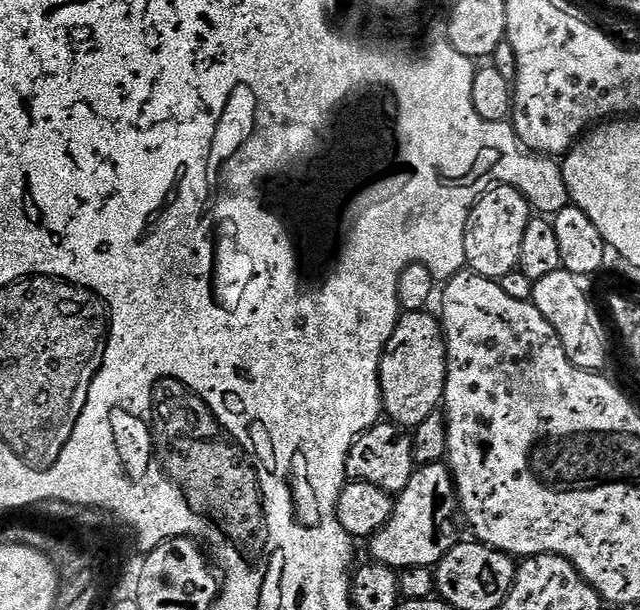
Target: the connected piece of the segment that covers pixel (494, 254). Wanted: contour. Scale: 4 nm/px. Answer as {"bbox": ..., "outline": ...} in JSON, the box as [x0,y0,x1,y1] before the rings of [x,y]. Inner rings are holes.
{"bbox":[463,185,532,281],"outline":[[[506,185],[490,187],[473,205],[467,218],[463,234],[467,267],[476,275],[496,281],[516,270],[521,257],[521,240],[532,218],[532,204],[517,189]]]}

